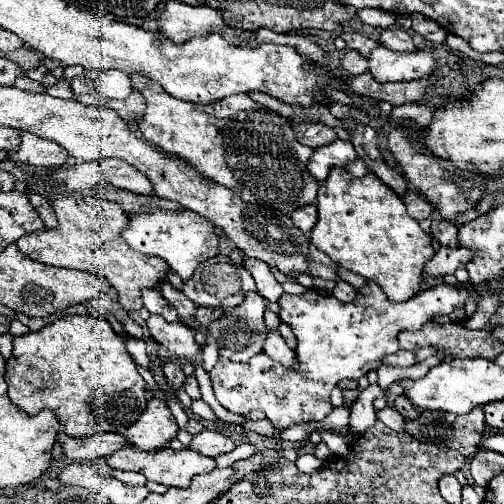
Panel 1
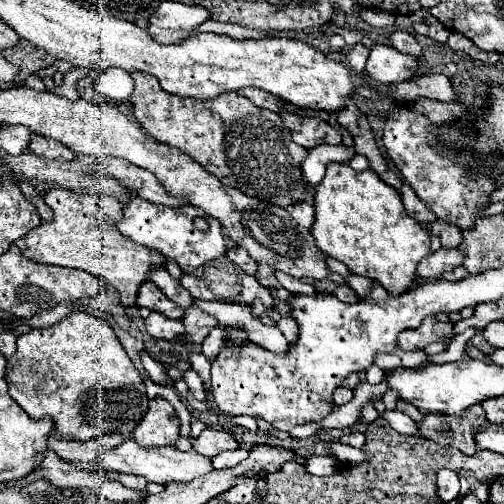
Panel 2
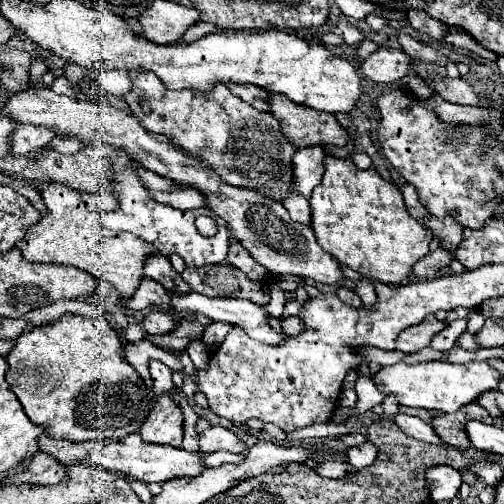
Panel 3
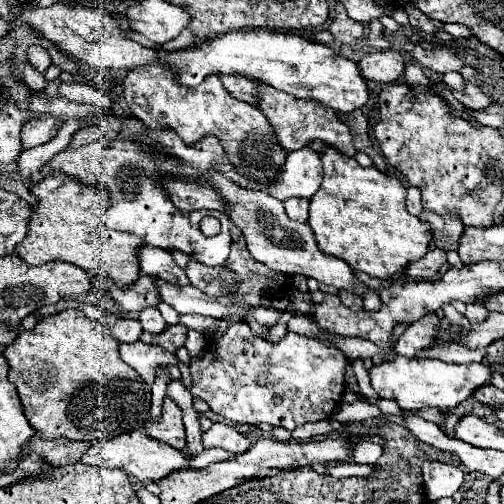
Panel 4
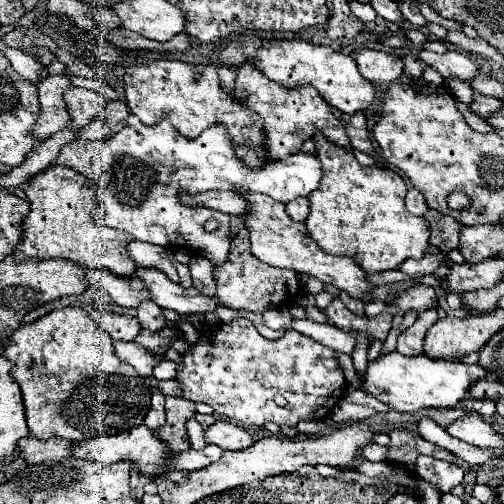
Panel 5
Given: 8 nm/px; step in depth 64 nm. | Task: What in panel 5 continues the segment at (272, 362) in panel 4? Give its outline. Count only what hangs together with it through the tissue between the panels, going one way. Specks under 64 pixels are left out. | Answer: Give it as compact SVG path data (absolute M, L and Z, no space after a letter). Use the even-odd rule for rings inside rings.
M238 318L230 324L206 328L198 344L182 356L182 366L178 368L178 382L182 382L184 398L192 402L206 402L214 408L214 414L250 426L264 426L266 422L274 422L280 426L296 426L302 420L322 420L332 412L332 408L340 402L346 390L344 372L338 364L336 352L290 329L280 340L266 340L258 334L254 324L244 318ZM274 394L282 394L286 398L284 408L272 402Z

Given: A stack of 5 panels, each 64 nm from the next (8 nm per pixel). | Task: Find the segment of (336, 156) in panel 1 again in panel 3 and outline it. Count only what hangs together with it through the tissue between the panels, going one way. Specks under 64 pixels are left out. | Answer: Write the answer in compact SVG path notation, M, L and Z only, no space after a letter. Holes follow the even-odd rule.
M312 146L296 152L294 158L294 192L300 196L310 196L310 192L320 184L324 174L324 158L330 152L324 146Z

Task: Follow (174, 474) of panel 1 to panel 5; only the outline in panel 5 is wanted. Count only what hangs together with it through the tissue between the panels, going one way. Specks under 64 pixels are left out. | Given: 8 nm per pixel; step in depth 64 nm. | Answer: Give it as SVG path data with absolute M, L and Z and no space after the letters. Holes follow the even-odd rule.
M136 426L128 432L120 432L114 436L98 436L92 440L76 442L72 448L72 456L82 458L82 460L90 460L90 462L98 462L102 466L114 464L114 462L130 462L132 470L136 470L140 476L154 476L166 468L168 460L172 458L172 450L162 440L158 440L150 432L148 426Z

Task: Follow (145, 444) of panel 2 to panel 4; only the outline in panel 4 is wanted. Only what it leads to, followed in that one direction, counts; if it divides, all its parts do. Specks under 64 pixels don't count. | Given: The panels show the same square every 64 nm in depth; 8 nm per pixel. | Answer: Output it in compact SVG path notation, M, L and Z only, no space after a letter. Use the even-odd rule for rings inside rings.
M164 398L162 416L150 418L144 428L146 428L146 434L158 442L166 442L178 450L182 450L186 446L182 410L170 398Z

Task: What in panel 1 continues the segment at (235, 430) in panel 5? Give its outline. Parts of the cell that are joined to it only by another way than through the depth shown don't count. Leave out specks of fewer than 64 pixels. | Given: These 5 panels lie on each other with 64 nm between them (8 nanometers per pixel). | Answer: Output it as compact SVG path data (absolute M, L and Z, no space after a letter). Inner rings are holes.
M204 430L204 432L200 432L200 434L196 434L192 438L190 448L200 452L200 454L204 454L204 456L216 458L218 454L224 454L224 452L232 450L234 442L228 436L216 432L216 430Z

